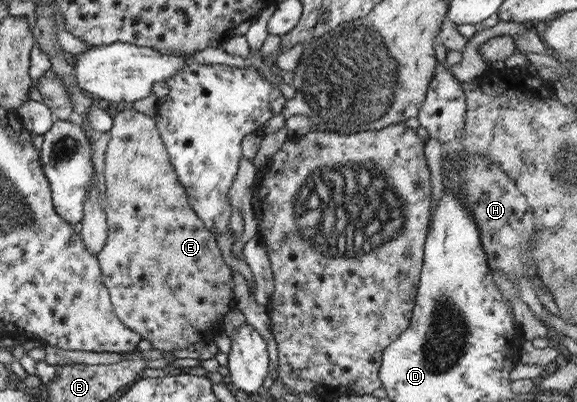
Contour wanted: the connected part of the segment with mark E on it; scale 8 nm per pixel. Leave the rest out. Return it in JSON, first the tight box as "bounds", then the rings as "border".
{"bounds":[96,107,234,352],"border":[[[118,107],[111,114],[113,121],[111,129],[108,131],[109,141],[106,144],[104,159],[102,160],[102,166],[104,166],[102,168],[102,178],[104,178],[104,186],[106,186],[104,188],[106,201],[104,209],[107,237],[104,246],[96,254],[98,267],[102,276],[102,285],[104,285],[108,292],[114,315],[120,319],[124,327],[138,334],[140,339],[148,341],[152,349],[167,352],[178,351],[188,347],[190,344],[211,339],[215,335],[226,312],[234,309],[231,281],[234,272],[224,263],[220,250],[216,245],[214,234],[203,225],[203,222],[188,204],[187,194],[171,165],[168,153],[165,151],[159,132],[156,130],[154,118],[135,111],[133,107],[127,110]]]}

